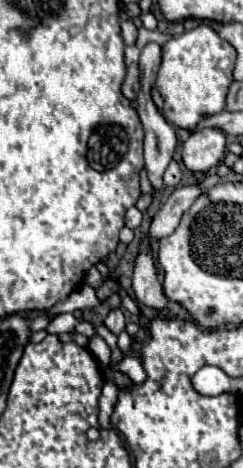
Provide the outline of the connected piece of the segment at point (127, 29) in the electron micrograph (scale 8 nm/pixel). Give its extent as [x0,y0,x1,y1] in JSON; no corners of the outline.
[120,20,138,44]

